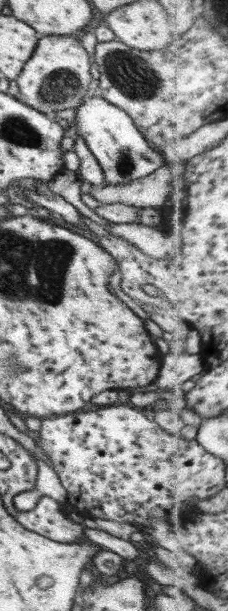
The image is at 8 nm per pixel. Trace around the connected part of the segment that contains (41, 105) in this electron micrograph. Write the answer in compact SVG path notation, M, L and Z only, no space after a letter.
M38 35L31 57L16 76L16 99L44 114L61 109L75 109L82 103L92 81L89 69L88 55L81 46L79 37Z

